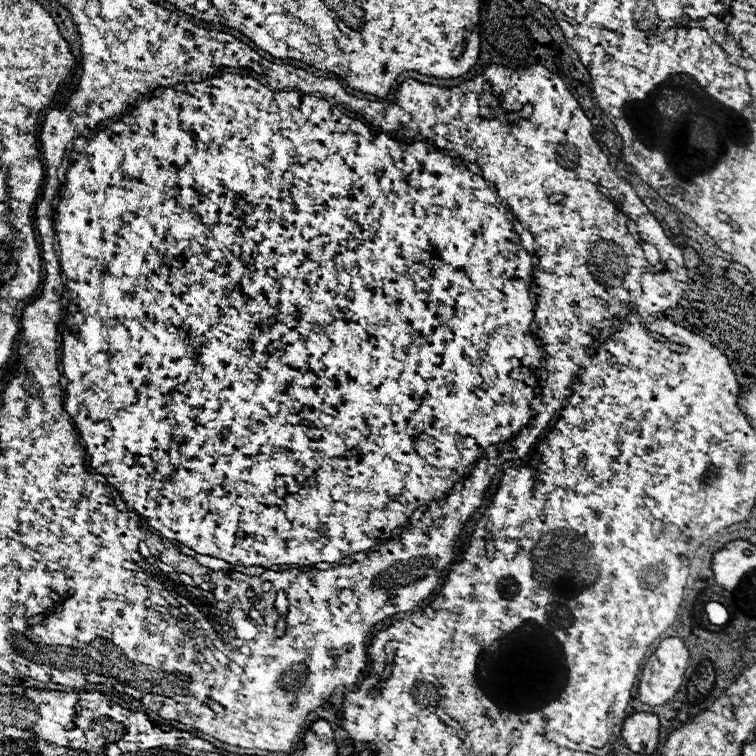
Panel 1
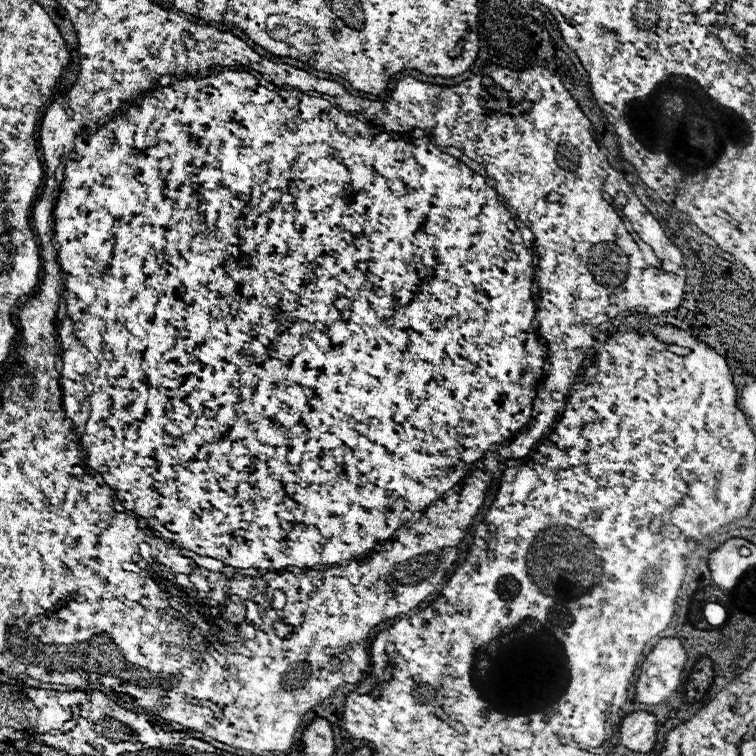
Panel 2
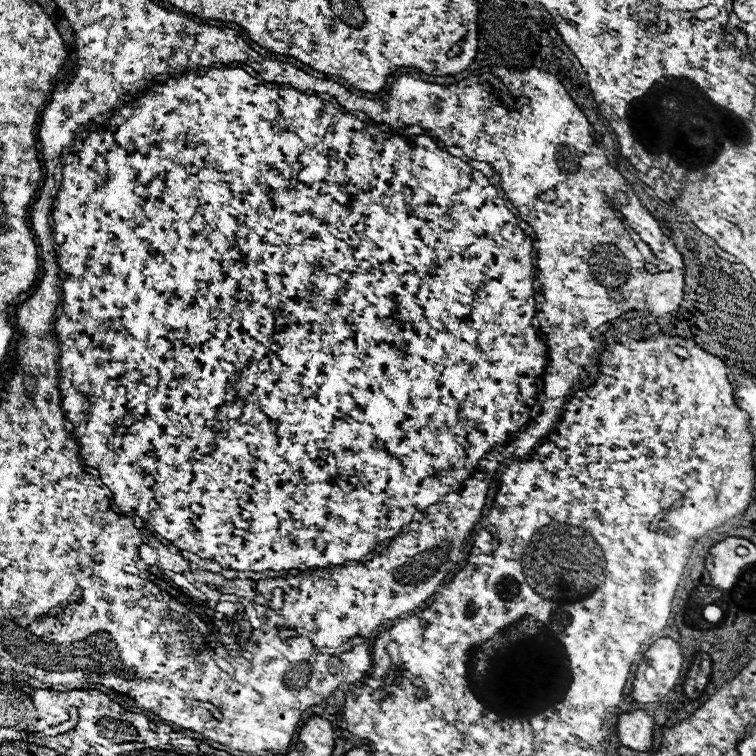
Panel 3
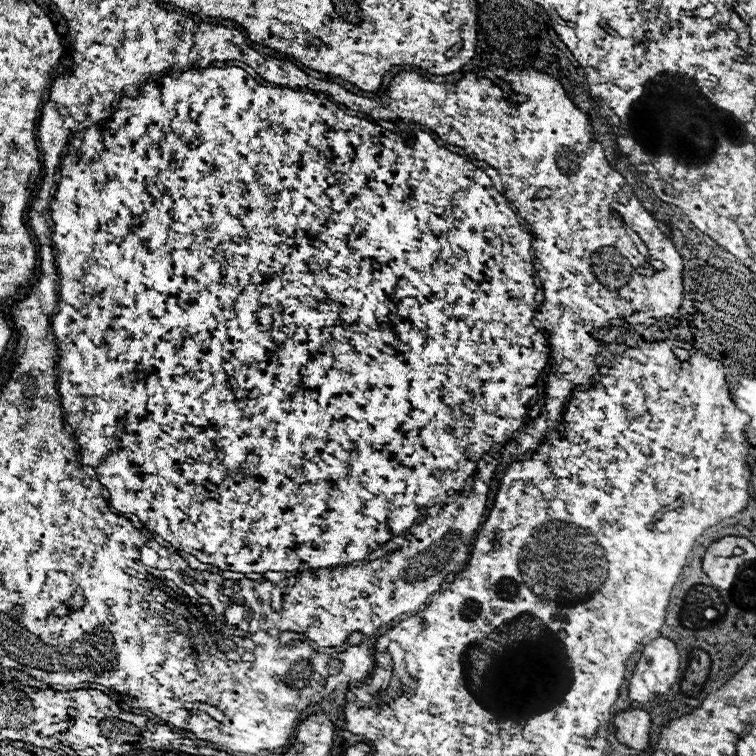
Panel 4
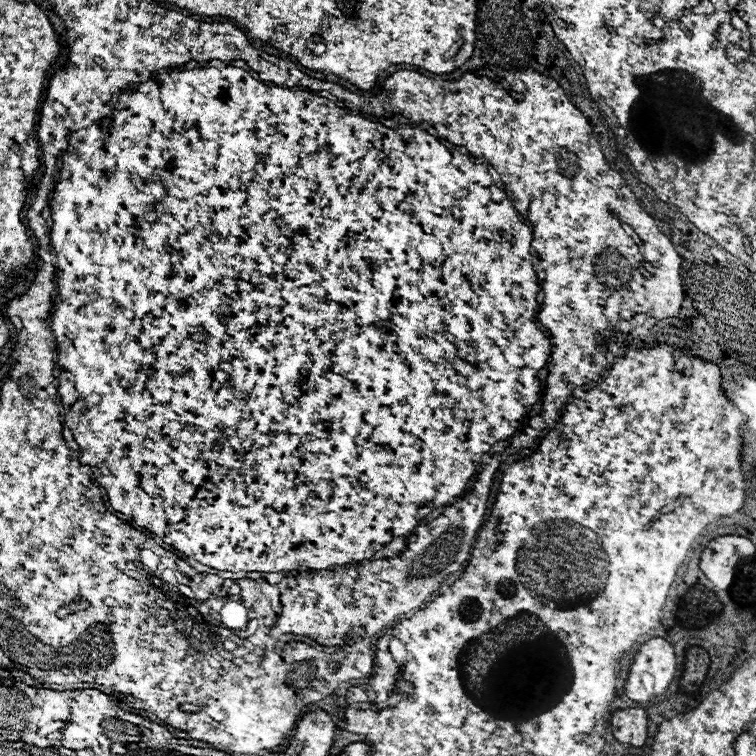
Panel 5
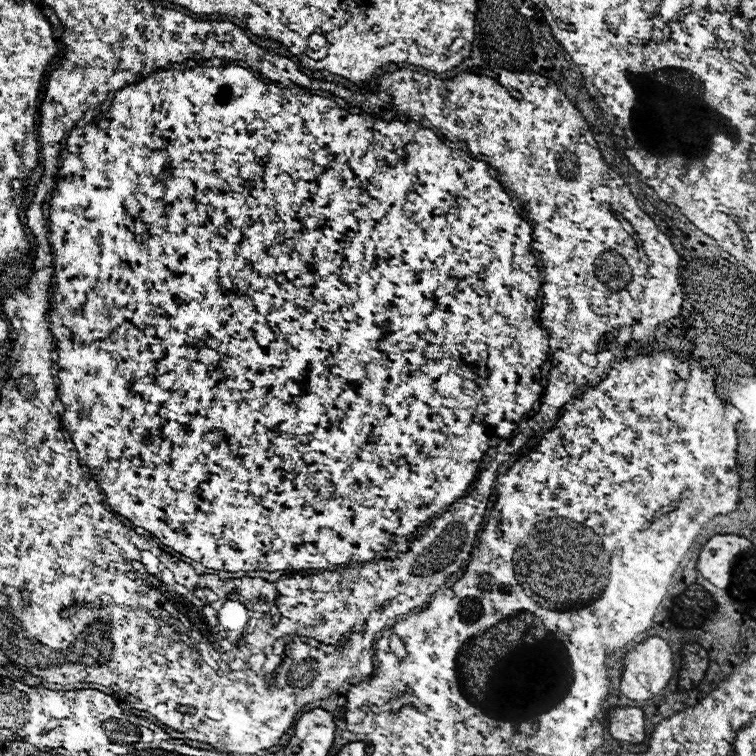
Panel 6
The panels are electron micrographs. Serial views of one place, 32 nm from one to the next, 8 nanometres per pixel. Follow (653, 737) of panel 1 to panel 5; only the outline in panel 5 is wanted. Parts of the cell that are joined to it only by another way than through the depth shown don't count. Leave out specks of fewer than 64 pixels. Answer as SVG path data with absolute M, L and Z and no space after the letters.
M624 708L614 710L610 718L612 736L630 746L644 746L648 738L648 716L642 708Z

